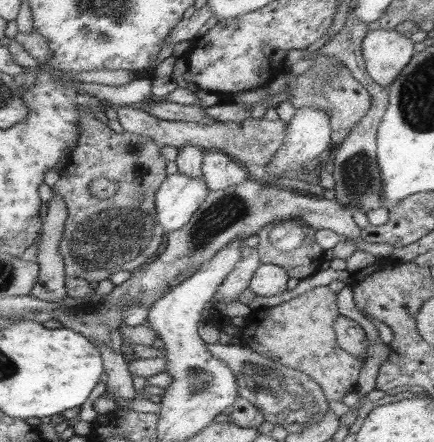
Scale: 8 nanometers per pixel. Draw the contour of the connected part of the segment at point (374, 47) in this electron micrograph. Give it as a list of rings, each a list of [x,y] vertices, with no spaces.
[[[375,29],[365,35],[361,55],[369,77],[381,87],[389,87],[415,55],[415,45],[409,35],[401,31]]]

